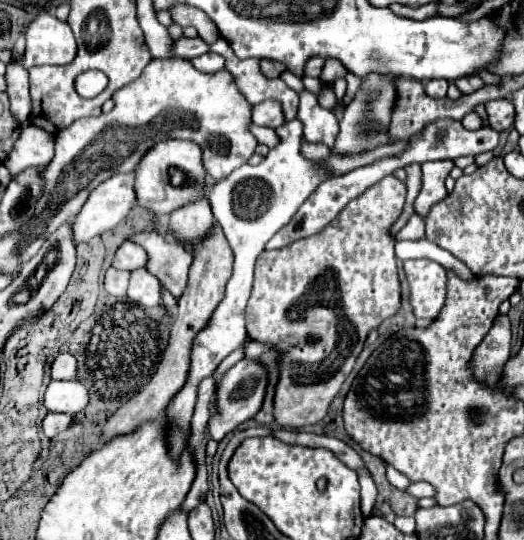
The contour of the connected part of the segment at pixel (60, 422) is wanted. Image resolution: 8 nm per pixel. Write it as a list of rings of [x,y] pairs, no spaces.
[[[47,413],[45,419],[41,421],[41,429],[45,433],[45,437],[55,437],[57,433],[65,431],[69,425],[73,423],[71,415],[63,415],[63,413]]]

